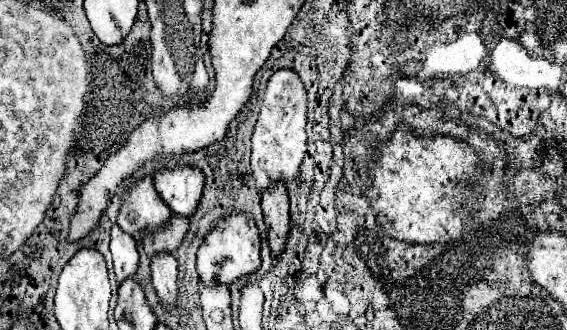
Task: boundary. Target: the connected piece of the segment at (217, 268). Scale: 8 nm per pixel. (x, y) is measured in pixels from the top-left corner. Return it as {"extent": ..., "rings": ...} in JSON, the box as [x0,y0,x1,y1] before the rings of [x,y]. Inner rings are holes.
{"extent":[198,215,260,285],"rings":[[[230,215],[216,229],[212,229],[198,249],[198,275],[204,285],[224,283],[232,285],[260,269],[260,233],[250,215]]]}

